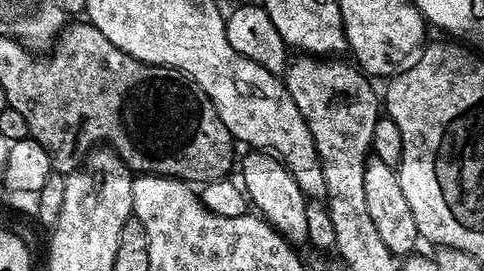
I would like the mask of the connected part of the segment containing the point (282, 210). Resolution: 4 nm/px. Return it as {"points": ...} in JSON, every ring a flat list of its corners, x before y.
{"points":[[250,150,247,153,247,156,243,160,241,157,240,160,240,172,242,168,240,184,247,200,256,209,257,215,261,216,267,224,271,224,284,239,290,241,291,245,305,245,308,234,306,193,300,190,296,178,292,178,286,165,277,156,265,150]]}

